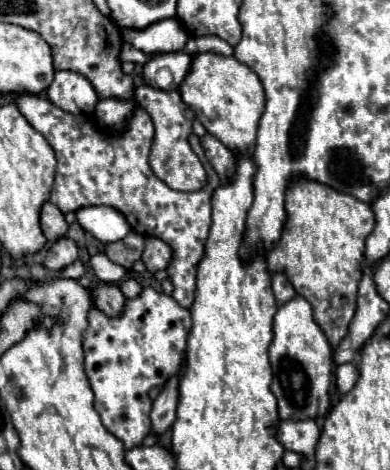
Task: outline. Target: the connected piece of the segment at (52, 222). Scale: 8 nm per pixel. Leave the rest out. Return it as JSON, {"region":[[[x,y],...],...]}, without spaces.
{"region":[[[44,203],[40,211],[40,225],[48,241],[56,241],[60,237],[66,237],[68,233],[68,223],[64,219],[64,213],[54,205],[54,203]]]}

